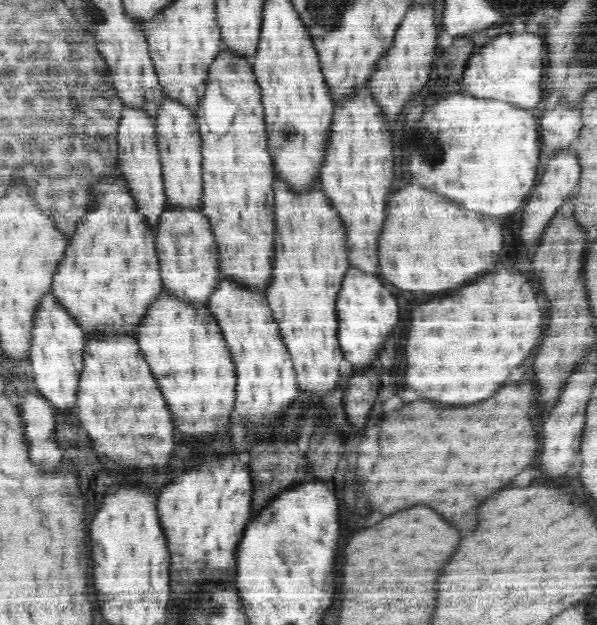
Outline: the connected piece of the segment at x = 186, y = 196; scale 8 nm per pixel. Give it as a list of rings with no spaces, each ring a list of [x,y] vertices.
[[[171,98],[162,101],[156,120],[156,138],[162,165],[167,205],[171,208],[187,208],[187,211],[202,211],[203,168],[202,139],[198,132],[194,112],[191,108]]]

